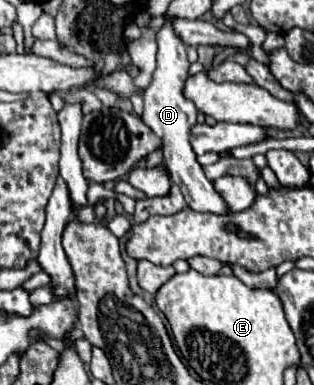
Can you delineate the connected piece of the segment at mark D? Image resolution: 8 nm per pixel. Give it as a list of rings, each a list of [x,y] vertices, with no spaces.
[[[170,17],[168,23],[158,31],[156,35],[158,41],[158,55],[156,55],[156,69],[152,75],[152,83],[144,89],[144,113],[142,121],[162,139],[164,143],[164,165],[170,171],[172,181],[182,189],[184,199],[192,211],[204,211],[204,213],[214,213],[214,215],[228,215],[228,203],[220,199],[218,191],[212,187],[212,183],[206,179],[202,167],[196,161],[196,155],[190,147],[190,127],[196,123],[198,109],[196,105],[186,99],[184,95],[184,83],[188,79],[188,59],[186,59],[186,45],[174,35]]]

